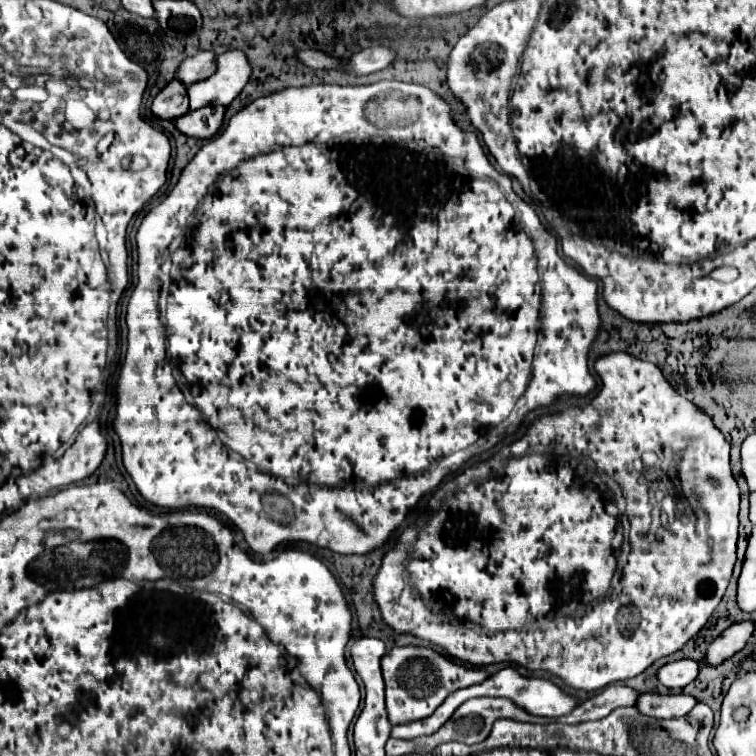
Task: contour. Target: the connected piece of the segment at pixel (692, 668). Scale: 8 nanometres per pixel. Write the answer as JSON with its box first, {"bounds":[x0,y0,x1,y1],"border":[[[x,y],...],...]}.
{"bounds":[657,659,699,689],"border":[[[679,659],[663,665],[657,671],[657,679],[667,687],[667,689],[681,689],[689,685],[699,673],[699,663],[693,659]]]}

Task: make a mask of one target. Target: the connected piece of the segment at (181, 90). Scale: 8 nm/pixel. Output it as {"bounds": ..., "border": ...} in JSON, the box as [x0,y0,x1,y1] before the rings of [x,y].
{"bounds":[151,79,189,121],"border":[[[177,79],[169,81],[169,83],[157,93],[157,97],[153,99],[151,111],[153,111],[153,115],[157,115],[159,119],[167,119],[167,121],[185,115],[185,113],[189,111],[189,99],[187,99],[185,87],[183,87]]]}

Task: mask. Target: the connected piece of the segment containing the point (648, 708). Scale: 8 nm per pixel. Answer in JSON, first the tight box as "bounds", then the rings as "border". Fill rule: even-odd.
{"bounds":[635,693,695,719],"border":[[[643,693],[639,695],[635,709],[641,715],[649,715],[655,719],[679,719],[687,715],[695,707],[695,699],[691,695],[661,695],[661,693]]]}

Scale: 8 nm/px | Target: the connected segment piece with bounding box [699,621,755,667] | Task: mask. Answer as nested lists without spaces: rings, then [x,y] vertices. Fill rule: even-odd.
[[[745,621],[745,623],[735,623],[729,629],[725,629],[717,639],[713,639],[713,643],[707,649],[707,655],[699,661],[701,667],[705,665],[721,665],[725,659],[733,657],[735,653],[739,653],[745,643],[749,641],[749,637],[753,635],[755,625]]]

